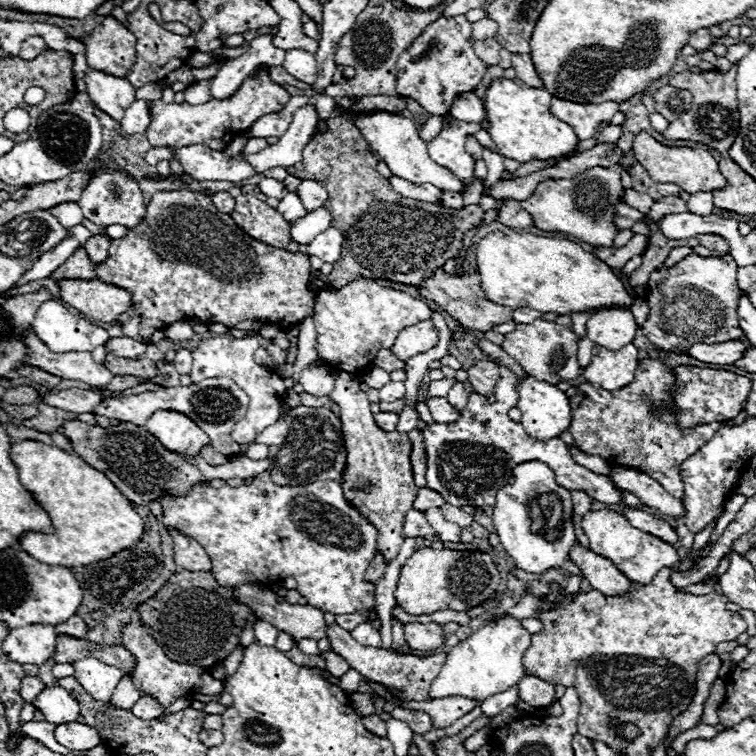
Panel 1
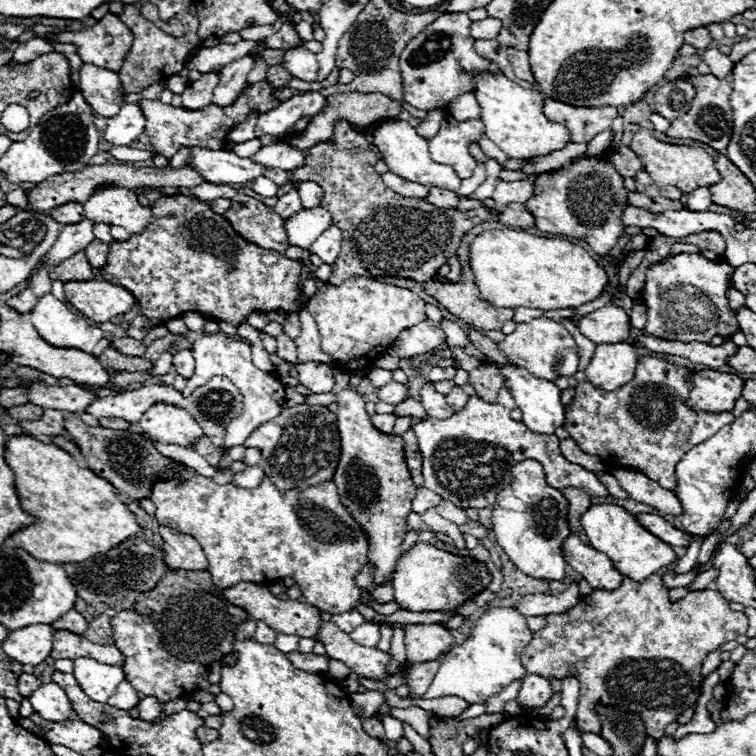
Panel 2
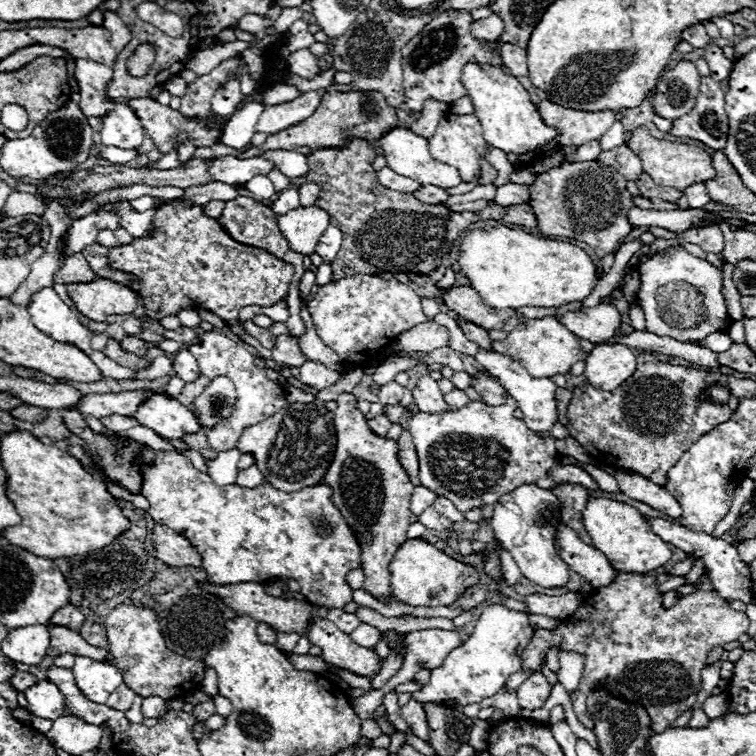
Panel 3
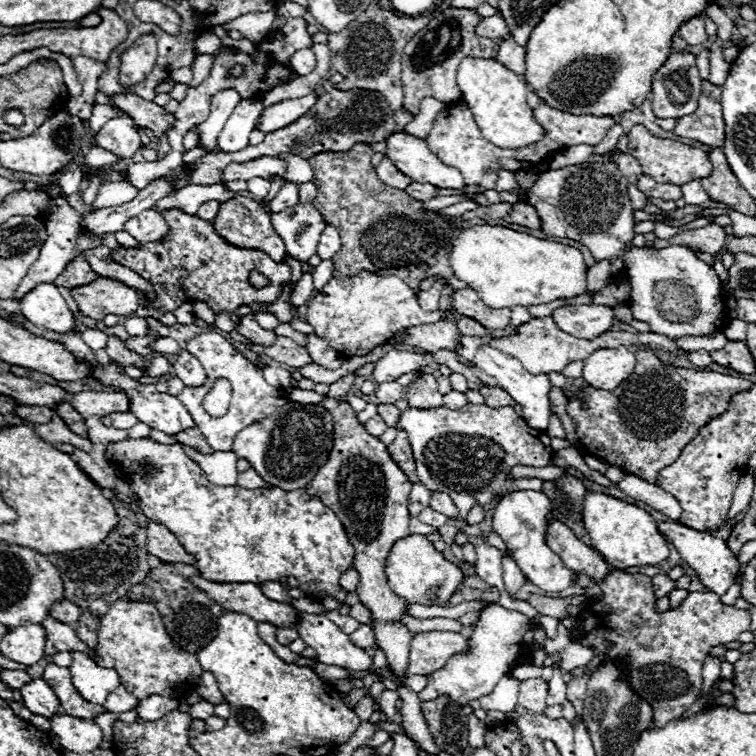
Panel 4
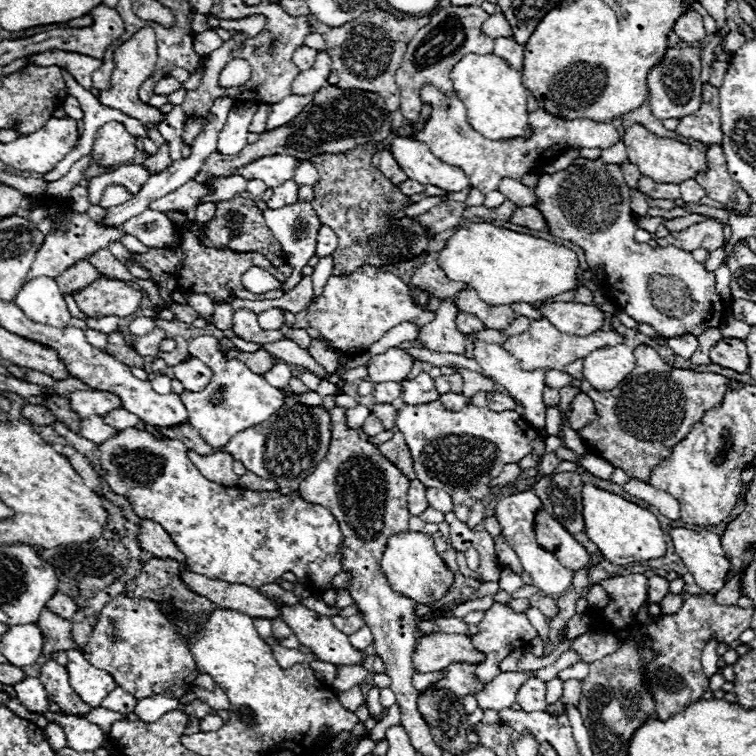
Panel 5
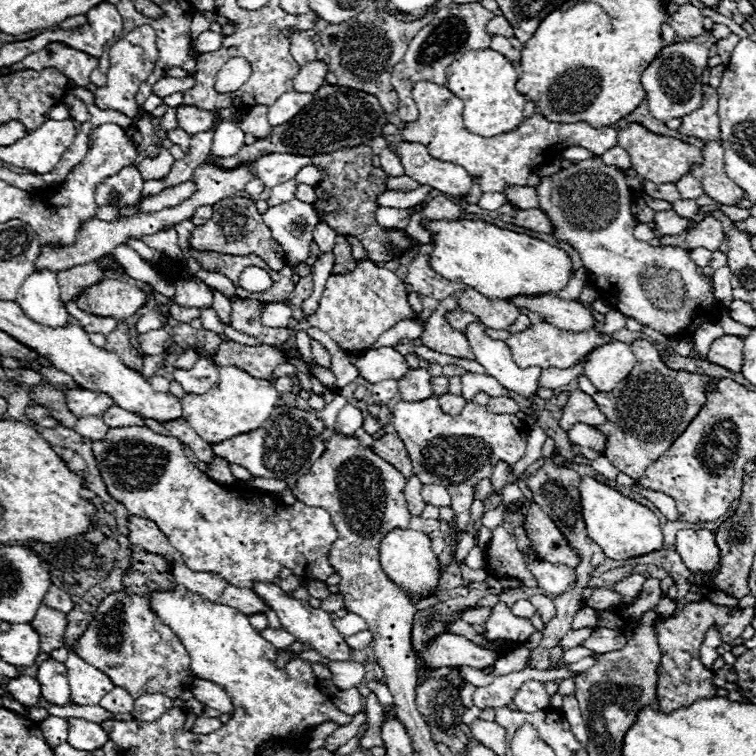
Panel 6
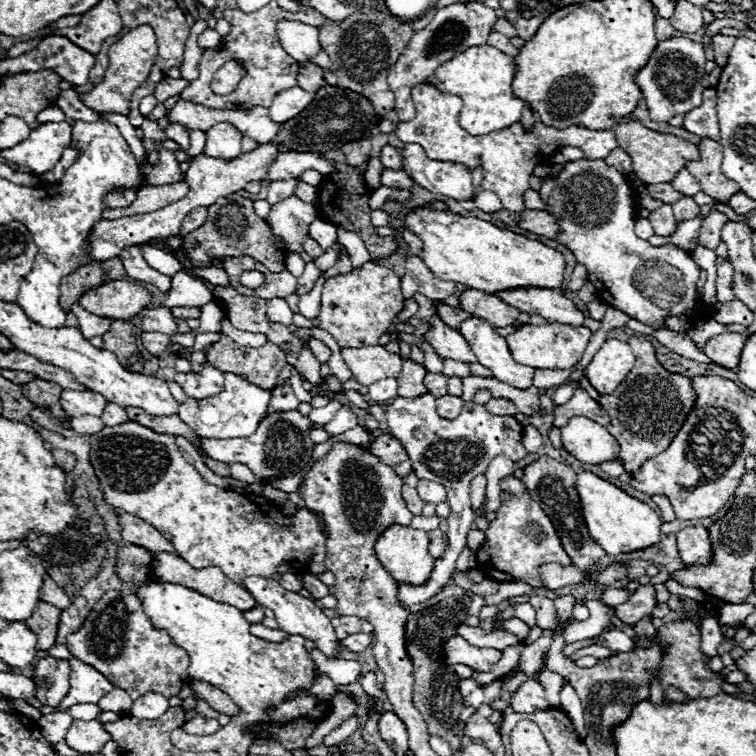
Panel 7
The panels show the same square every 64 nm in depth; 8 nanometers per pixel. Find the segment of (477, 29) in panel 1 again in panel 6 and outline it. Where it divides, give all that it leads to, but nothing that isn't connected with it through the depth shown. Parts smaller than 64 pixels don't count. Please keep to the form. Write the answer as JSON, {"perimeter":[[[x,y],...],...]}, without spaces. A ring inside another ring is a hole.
{"perimeter":[[[494,16],[490,20],[490,24],[486,24],[486,32],[490,32],[490,36],[514,36],[512,26],[508,24],[508,20],[504,16]]]}

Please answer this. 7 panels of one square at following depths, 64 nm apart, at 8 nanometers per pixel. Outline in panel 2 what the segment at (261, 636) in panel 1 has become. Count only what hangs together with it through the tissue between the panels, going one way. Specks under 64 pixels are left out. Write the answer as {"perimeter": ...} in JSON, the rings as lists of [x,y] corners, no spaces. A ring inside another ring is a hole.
{"perimeter":[[[256,622],[254,640],[258,640],[260,644],[274,644],[274,640],[276,640],[276,632],[274,632],[268,624],[264,624],[264,622]]]}

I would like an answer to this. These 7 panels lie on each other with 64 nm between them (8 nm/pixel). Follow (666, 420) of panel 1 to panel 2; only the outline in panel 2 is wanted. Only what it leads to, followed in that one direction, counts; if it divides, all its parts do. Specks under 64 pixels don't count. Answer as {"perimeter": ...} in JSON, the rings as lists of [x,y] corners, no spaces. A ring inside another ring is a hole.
{"perimeter":[[[642,356],[636,366],[636,376],[624,384],[622,388],[614,392],[606,392],[602,388],[592,386],[590,382],[578,382],[576,384],[576,394],[572,402],[566,406],[566,424],[564,428],[568,430],[570,438],[584,450],[586,454],[600,456],[604,464],[614,466],[616,462],[620,466],[632,468],[636,472],[646,474],[650,480],[658,482],[662,488],[674,492],[676,490],[676,464],[682,460],[682,456],[694,448],[694,444],[702,444],[702,440],[708,440],[727,424],[734,422],[735,417],[731,412],[695,413],[684,406],[684,400],[688,398],[692,384],[688,380],[688,368],[682,366],[672,366],[664,360],[652,358],[652,356]]]}

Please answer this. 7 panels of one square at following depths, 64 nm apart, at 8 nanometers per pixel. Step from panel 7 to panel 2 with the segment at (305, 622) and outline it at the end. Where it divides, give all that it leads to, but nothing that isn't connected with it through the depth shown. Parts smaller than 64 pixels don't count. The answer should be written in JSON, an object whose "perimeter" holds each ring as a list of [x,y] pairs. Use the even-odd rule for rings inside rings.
{"perimeter":[[[322,622],[320,634],[316,640],[322,640],[326,646],[326,656],[342,660],[352,672],[356,672],[362,678],[372,680],[388,680],[386,666],[390,662],[390,654],[378,650],[378,648],[366,648],[356,644],[346,632],[342,632],[332,622]]]}

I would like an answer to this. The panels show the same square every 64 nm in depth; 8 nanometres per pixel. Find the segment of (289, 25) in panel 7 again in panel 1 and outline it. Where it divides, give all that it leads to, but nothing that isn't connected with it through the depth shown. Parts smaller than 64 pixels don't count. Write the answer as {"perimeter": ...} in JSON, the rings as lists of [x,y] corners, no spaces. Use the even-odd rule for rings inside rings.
{"perimeter":[[[288,50],[286,52],[286,60],[284,60],[284,70],[288,74],[292,74],[296,80],[306,82],[306,84],[314,84],[316,76],[318,76],[318,66],[316,66],[316,58],[310,52],[304,50]]]}

